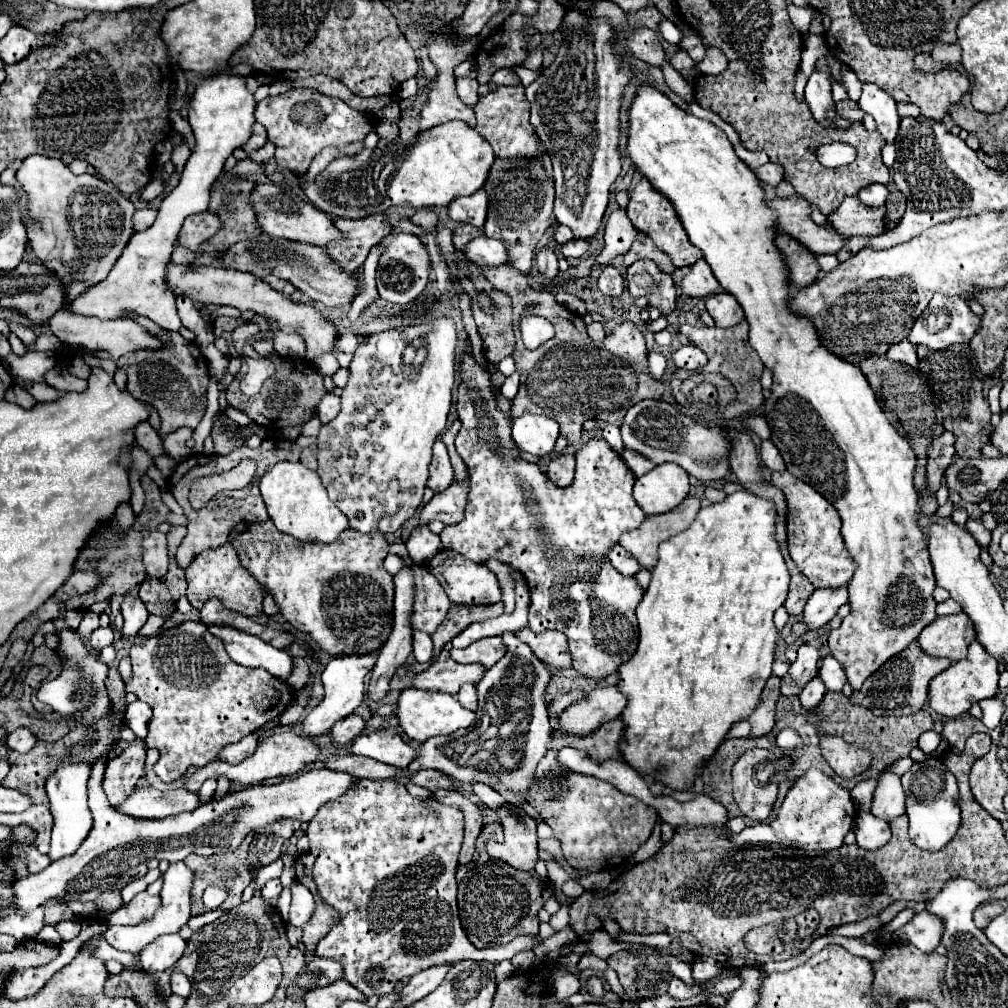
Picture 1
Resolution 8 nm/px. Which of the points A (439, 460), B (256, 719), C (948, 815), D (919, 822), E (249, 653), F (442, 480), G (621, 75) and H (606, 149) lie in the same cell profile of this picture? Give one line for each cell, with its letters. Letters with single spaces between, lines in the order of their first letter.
A F
B
C D
E
G H

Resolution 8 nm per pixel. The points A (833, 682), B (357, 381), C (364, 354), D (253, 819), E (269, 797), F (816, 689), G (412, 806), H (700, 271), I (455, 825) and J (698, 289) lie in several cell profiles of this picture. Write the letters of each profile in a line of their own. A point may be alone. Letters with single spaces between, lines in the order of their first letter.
A
B C
D E
F
G I
H J

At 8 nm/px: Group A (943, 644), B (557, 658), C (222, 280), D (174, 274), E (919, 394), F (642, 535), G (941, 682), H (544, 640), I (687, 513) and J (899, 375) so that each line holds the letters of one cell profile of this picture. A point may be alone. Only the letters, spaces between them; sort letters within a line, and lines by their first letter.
A
B H
C D
E J
F I
G

